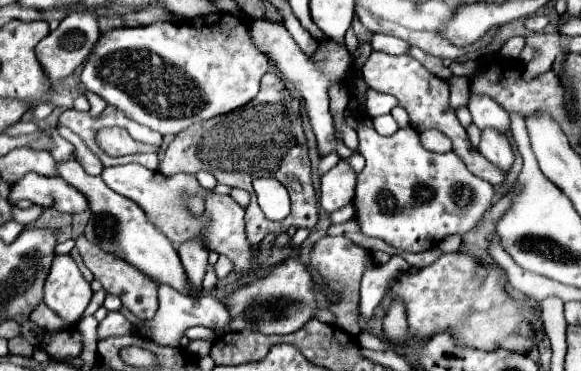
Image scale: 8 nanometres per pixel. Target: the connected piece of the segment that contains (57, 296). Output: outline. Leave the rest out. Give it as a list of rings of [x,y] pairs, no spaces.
[[[56,255],[44,285],[44,301],[70,325],[90,303],[90,283],[82,277],[70,255]]]

